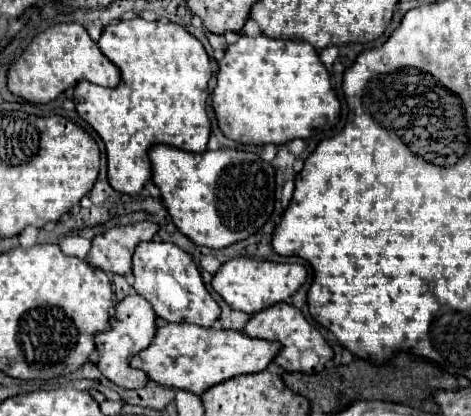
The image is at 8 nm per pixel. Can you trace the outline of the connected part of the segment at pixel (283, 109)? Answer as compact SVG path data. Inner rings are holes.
M240 36L236 44L230 44L224 58L218 62L216 86L212 92L212 108L216 120L226 138L242 144L286 144L294 138L310 138L314 132L330 130L340 114L340 102L330 86L330 74L320 62L318 52L306 42L296 40L272 40L268 36Z

